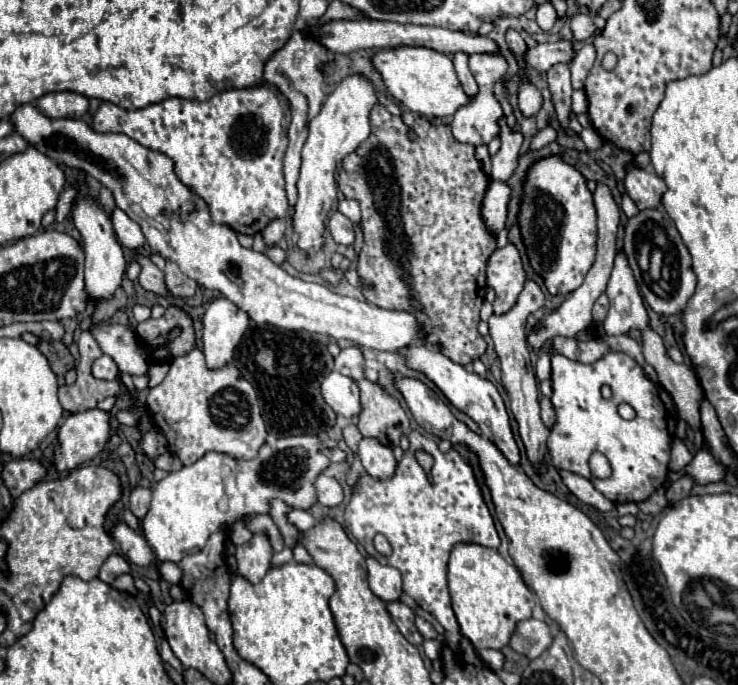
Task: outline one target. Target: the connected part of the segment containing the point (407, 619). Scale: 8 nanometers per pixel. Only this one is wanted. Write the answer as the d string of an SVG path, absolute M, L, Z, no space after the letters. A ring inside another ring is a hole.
M391 601L391 603L385 603L393 623L399 627L399 631L403 633L403 637L411 643L411 645L421 645L423 643L423 637L421 633L415 629L415 613L411 607L403 605L401 601Z

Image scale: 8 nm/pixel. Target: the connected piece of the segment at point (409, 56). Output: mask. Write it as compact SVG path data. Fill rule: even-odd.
M389 47L389 49L375 51L371 55L371 61L373 61L373 67L381 73L387 91L413 113L419 113L425 117L451 117L459 107L469 103L469 97L463 93L461 83L455 75L451 59L439 51L427 49L427 47Z

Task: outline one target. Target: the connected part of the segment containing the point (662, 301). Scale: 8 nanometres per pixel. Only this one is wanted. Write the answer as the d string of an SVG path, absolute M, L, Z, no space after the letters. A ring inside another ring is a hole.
M661 209L639 211L637 217L629 219L623 233L623 251L629 259L629 265L639 283L639 291L645 303L659 315L675 315L685 309L687 301L695 293L697 277L691 269L691 255L685 243L681 241L675 223Z

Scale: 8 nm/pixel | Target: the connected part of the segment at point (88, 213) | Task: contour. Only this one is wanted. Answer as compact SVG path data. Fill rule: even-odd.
M79 199L73 207L73 219L75 227L79 229L83 237L85 247L85 293L87 299L97 303L101 299L111 299L115 295L115 289L121 285L123 273L125 273L125 257L123 249L115 237L115 231L111 227L111 221L107 213L101 209L101 205L93 199Z

